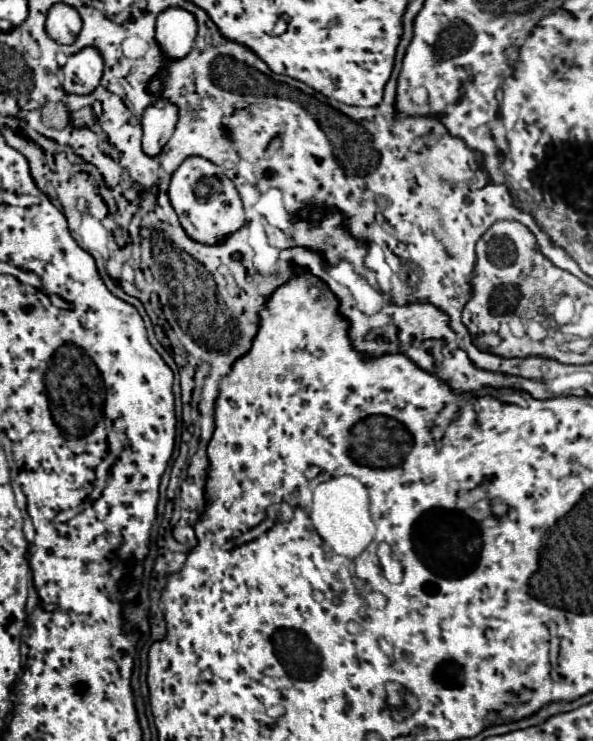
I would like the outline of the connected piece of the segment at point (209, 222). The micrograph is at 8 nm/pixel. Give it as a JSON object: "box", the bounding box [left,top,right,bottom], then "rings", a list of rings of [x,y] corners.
{"box":[168,157,246,245],"rings":[[[188,157],[172,175],[168,189],[170,203],[178,213],[180,225],[186,235],[198,243],[214,245],[222,243],[226,235],[232,235],[240,227],[246,225],[244,207],[234,183],[224,175],[224,171],[210,163],[204,157]]]}

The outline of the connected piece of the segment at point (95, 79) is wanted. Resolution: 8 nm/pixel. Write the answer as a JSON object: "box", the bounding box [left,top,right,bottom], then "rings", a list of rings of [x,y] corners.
{"box":[62,47,104,95],"rings":[[[86,47],[78,51],[76,55],[68,57],[62,69],[64,71],[62,89],[72,95],[92,93],[102,79],[102,67],[104,67],[104,61],[96,49]]]}

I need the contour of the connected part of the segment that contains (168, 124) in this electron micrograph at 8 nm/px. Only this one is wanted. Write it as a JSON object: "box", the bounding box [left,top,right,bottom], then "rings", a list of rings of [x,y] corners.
{"box":[142,105,178,157],"rings":[[[166,105],[164,109],[148,107],[142,117],[144,127],[144,139],[142,139],[142,151],[148,157],[156,157],[162,147],[168,143],[170,135],[174,133],[178,119],[178,109],[174,105]]]}

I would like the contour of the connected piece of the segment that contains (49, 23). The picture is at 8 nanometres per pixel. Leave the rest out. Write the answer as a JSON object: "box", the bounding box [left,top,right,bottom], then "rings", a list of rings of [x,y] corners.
{"box":[46,3,82,45],"rings":[[[64,3],[54,5],[48,11],[46,19],[46,33],[60,45],[72,45],[82,29],[82,19],[80,15]]]}

